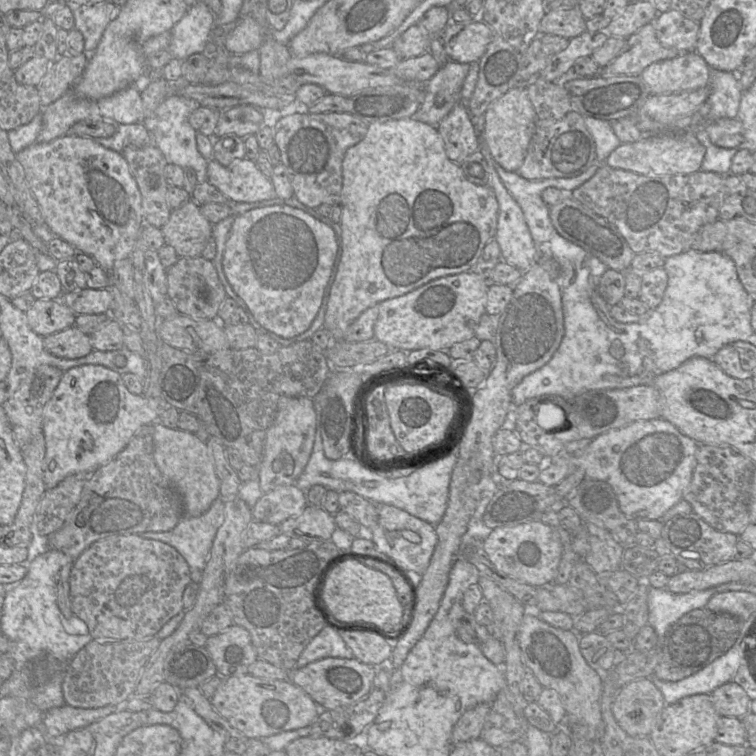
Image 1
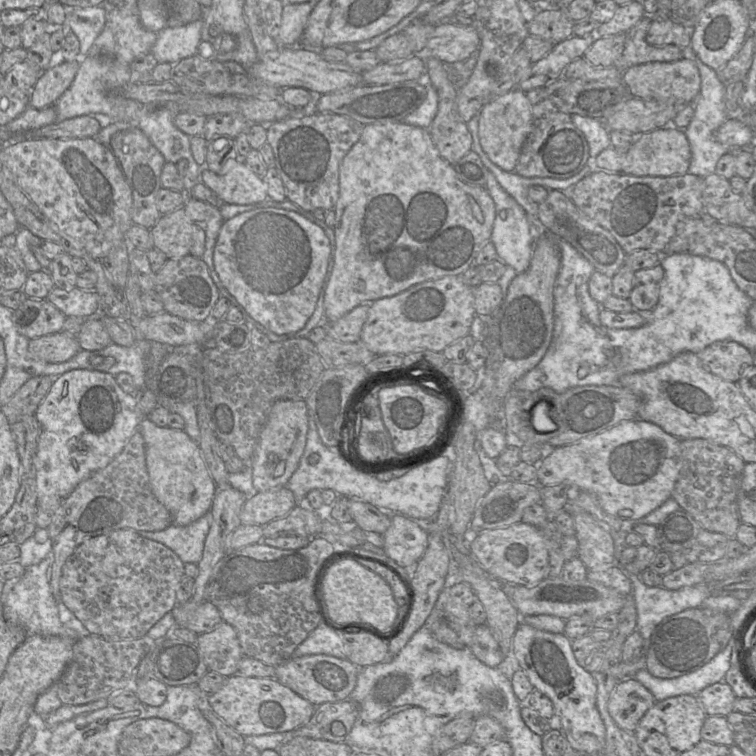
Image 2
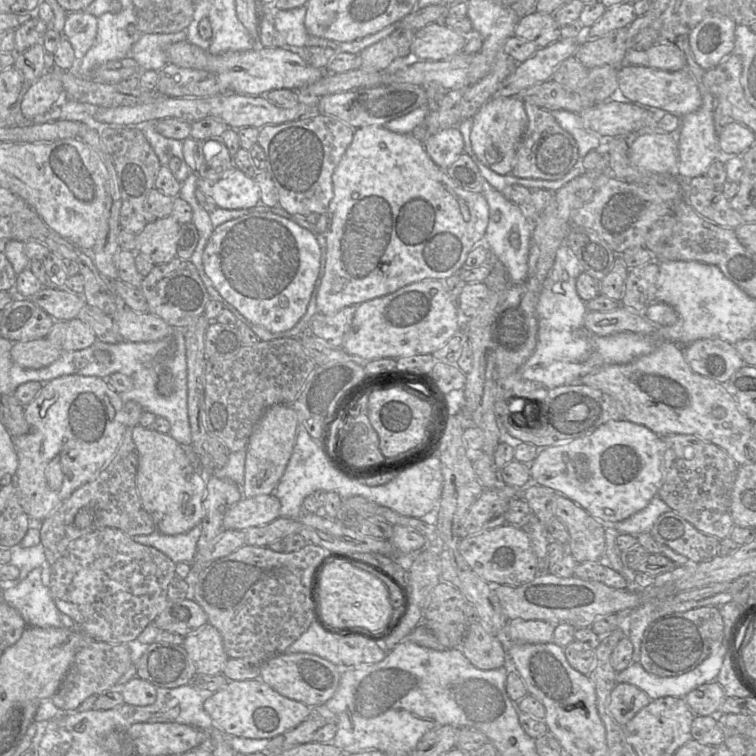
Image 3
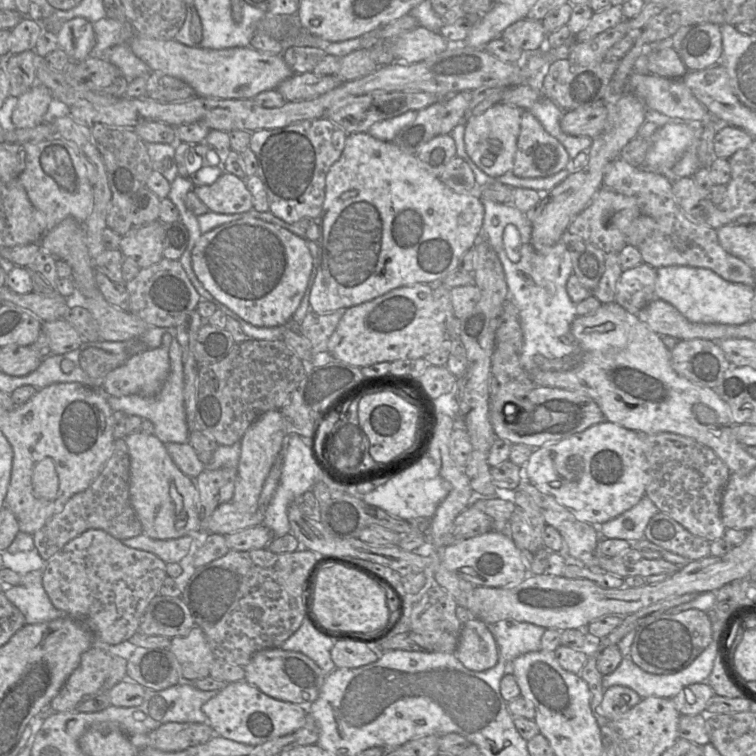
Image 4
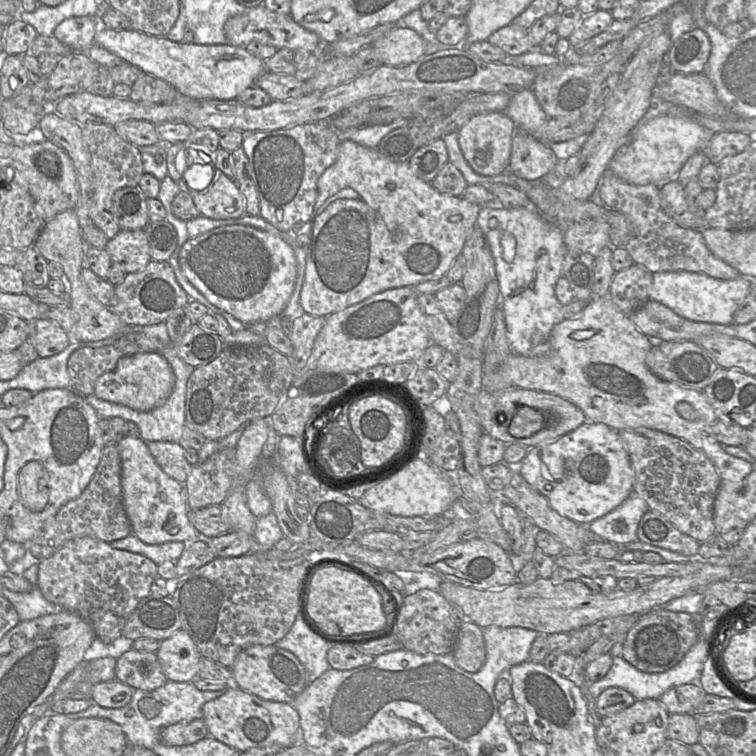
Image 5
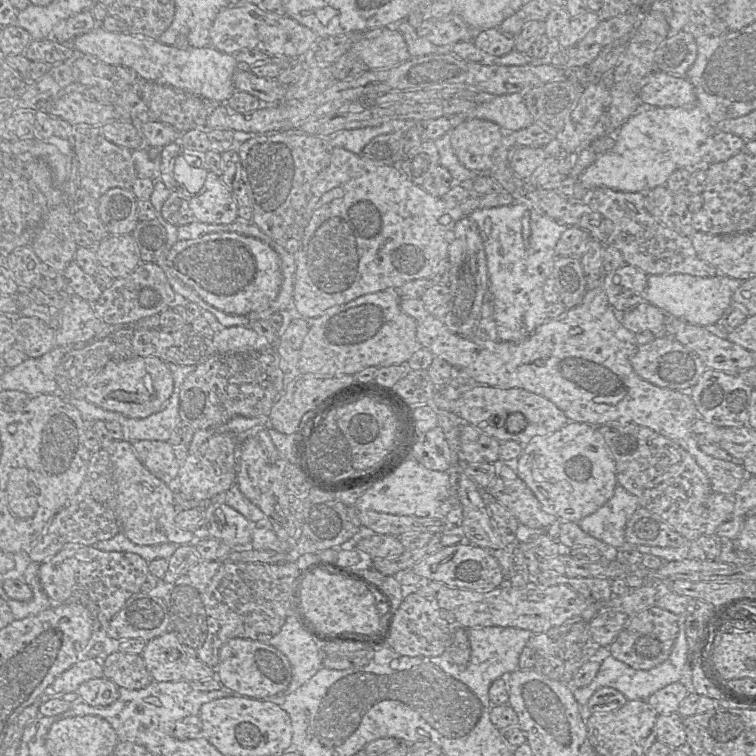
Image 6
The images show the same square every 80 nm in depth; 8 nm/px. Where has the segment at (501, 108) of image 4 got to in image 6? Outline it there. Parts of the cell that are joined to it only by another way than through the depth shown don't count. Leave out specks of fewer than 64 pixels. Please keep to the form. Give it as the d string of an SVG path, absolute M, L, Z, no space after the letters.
M469 118L450 132L451 145L459 161L478 172L490 170L493 153L504 135L499 125L481 118Z

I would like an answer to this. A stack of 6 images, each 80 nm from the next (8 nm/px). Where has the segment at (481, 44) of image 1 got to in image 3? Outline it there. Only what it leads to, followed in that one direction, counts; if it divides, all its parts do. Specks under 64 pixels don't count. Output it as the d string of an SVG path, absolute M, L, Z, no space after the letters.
M435 22L415 32L410 46L414 60L440 61L463 51L468 36L449 28L444 22Z

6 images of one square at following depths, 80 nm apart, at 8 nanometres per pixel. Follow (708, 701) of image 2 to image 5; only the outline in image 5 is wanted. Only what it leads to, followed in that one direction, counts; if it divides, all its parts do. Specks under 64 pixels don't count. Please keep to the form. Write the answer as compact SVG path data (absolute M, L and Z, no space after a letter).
M687 683L668 689L659 700L670 714L693 713L705 694L701 685Z

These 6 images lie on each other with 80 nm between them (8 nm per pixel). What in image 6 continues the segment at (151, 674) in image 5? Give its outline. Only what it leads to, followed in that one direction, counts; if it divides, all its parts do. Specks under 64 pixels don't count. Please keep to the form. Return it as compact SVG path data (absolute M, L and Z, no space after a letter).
M114 652L103 663L103 676L119 688L141 689L153 682L141 655Z

